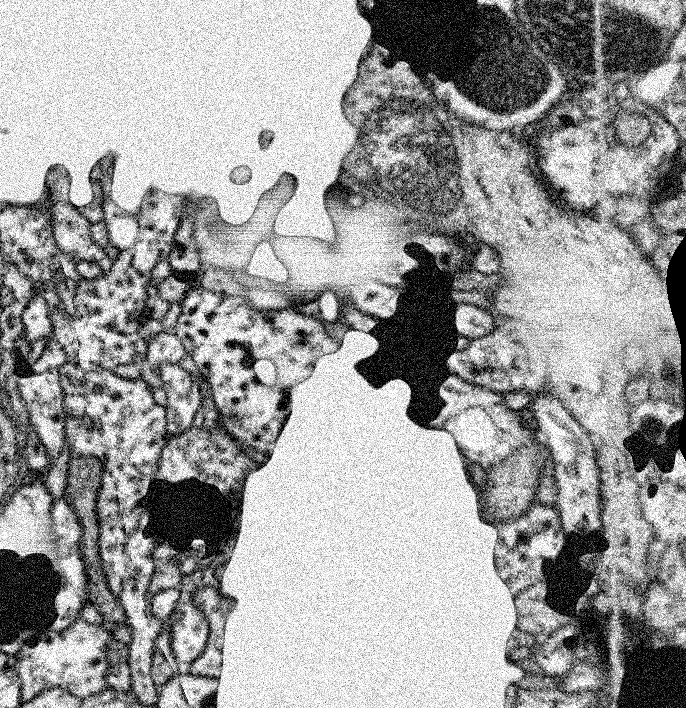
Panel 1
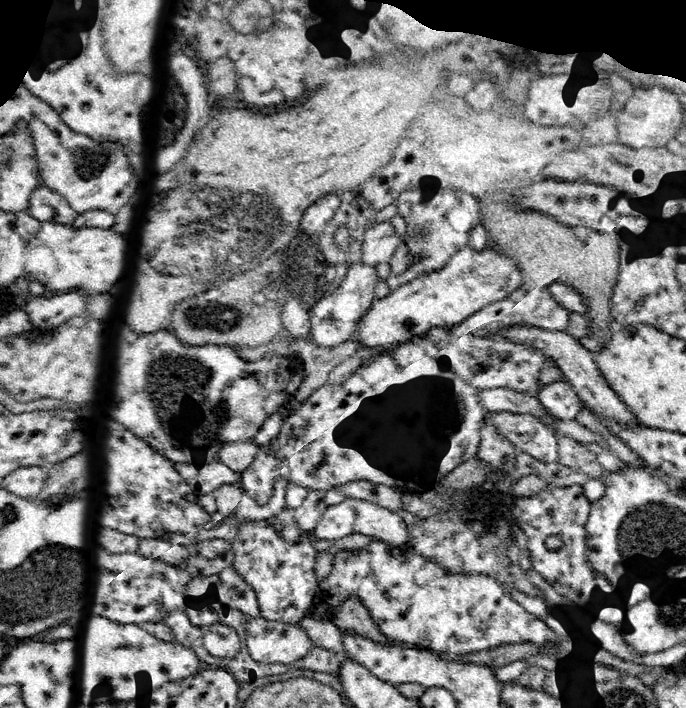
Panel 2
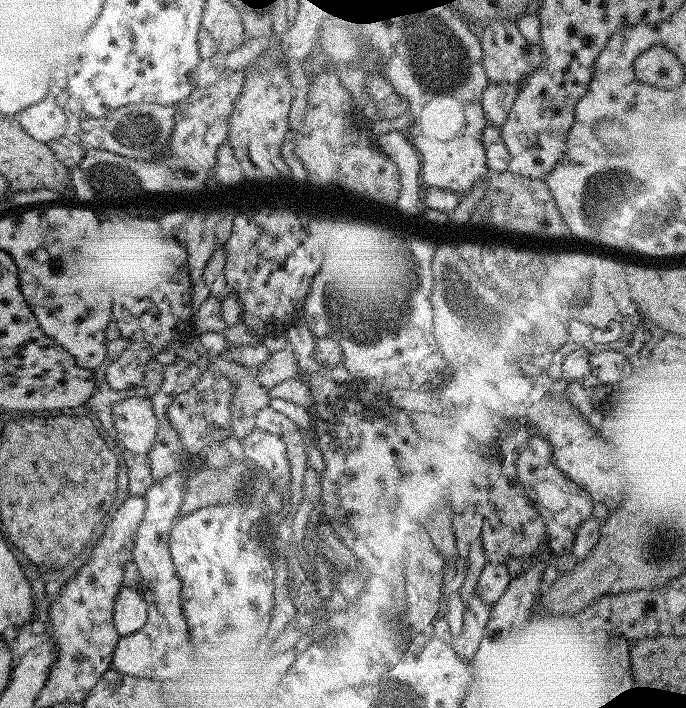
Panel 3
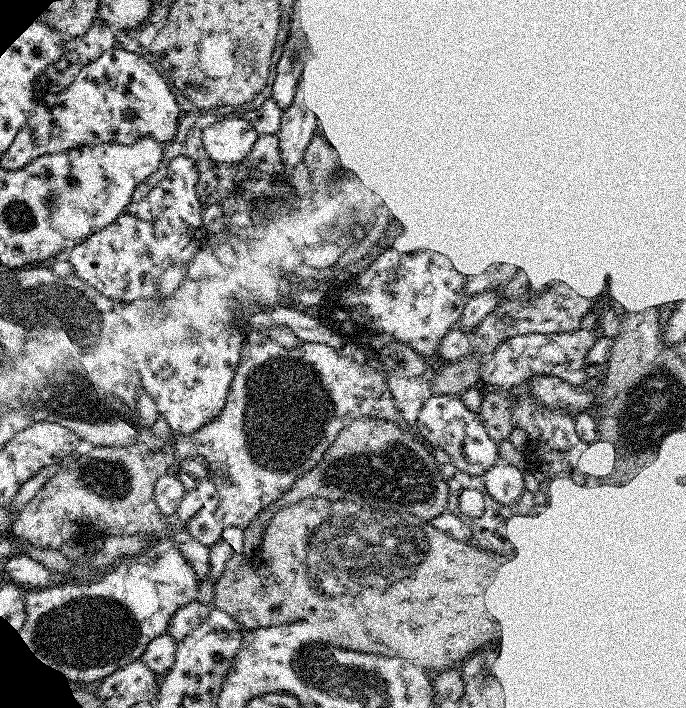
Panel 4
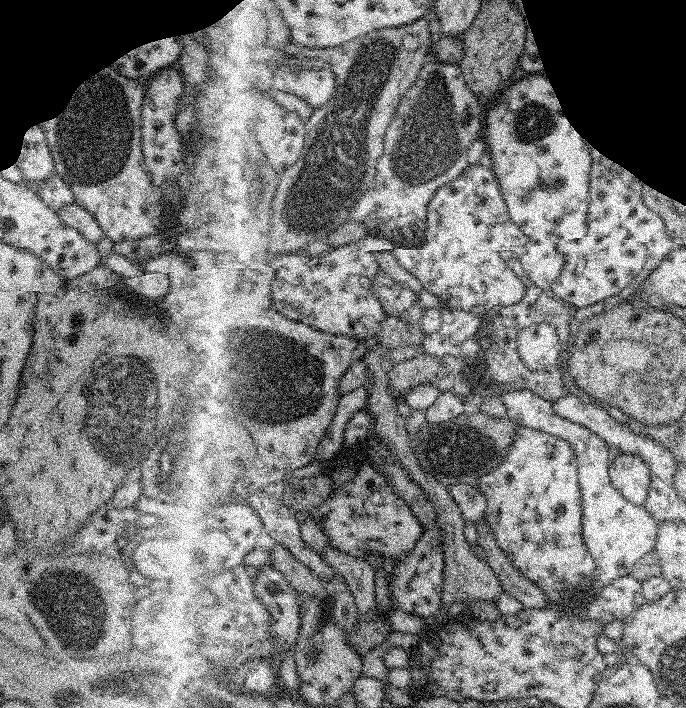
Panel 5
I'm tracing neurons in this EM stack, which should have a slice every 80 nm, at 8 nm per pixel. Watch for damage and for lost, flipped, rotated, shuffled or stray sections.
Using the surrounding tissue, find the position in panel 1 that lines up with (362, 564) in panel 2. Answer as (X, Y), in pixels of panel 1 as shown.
(135, 409)

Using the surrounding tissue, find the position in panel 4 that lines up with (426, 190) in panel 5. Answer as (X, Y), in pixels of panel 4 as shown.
(104, 310)

